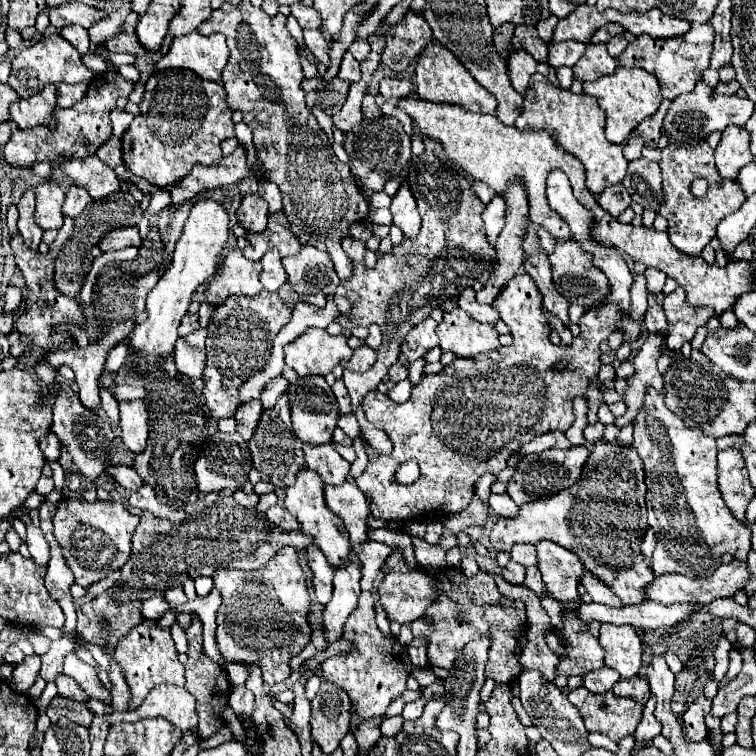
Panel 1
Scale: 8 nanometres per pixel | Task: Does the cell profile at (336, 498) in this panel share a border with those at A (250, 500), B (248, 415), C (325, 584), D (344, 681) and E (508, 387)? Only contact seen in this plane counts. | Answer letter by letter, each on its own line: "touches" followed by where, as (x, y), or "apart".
A: apart
B: apart
C: apart
D: touches (359, 541)
E: touches (359, 488)

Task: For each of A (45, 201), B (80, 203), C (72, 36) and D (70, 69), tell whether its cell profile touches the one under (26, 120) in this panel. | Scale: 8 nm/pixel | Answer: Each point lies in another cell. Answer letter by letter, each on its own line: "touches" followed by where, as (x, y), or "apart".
A: apart
B: apart
C: apart
D: touches (38, 91)

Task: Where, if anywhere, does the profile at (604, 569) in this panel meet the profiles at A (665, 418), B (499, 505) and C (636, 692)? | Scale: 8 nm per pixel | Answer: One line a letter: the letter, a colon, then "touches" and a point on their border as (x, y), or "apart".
A: touches (645, 483)
B: touches (510, 517)
C: apart

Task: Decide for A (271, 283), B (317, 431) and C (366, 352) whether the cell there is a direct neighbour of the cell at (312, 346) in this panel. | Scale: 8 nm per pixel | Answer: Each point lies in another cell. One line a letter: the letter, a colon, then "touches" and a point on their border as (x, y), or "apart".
A: apart
B: touches (312, 374)
C: touches (347, 359)

